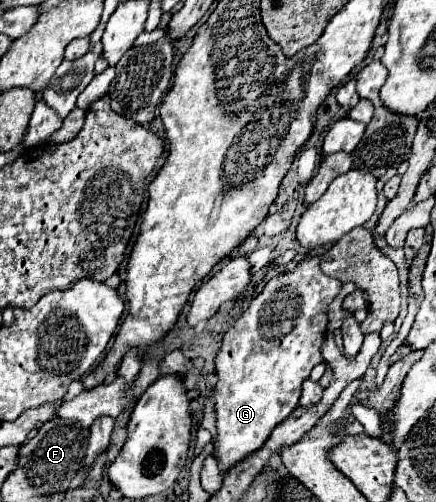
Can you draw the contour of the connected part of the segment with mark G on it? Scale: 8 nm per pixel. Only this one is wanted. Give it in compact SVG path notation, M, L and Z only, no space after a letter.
M306 258L292 272L274 276L222 338L214 360L218 376L214 386L218 428L214 454L220 472L266 442L272 428L298 406L300 386L310 370L324 360L320 348L328 326L328 306L340 294L342 282L322 274L320 258Z

